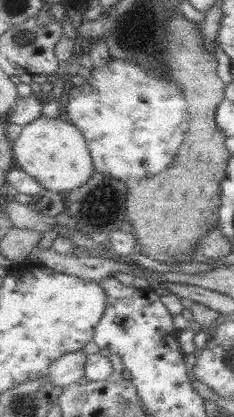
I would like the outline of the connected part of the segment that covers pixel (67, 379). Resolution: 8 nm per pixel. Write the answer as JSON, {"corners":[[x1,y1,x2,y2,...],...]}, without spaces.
{"corners":[[75,351,63,354,59,359,51,363,49,376,51,381,59,387,71,386,79,383,79,379,86,377,86,363,89,355]]}

